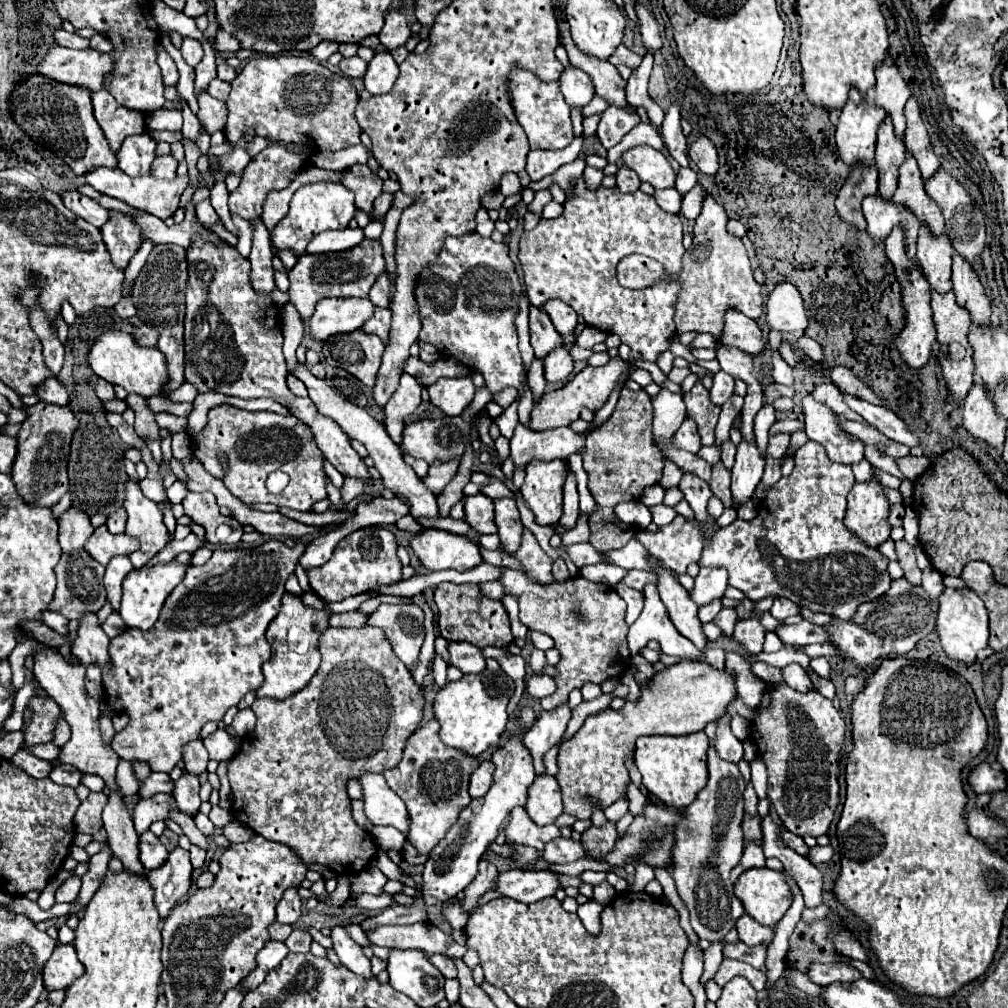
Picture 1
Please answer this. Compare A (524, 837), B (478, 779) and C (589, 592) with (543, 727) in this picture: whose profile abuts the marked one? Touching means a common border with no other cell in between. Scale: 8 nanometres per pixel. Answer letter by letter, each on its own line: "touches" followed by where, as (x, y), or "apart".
A: apart
B: apart
C: touches (555, 707)

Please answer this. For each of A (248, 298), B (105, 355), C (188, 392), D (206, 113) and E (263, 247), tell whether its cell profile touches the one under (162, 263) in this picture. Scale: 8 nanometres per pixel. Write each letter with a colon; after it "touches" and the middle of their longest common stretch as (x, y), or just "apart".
A: touches (184, 315)
B: touches (166, 368)
C: touches (175, 389)
D: apart
E: apart

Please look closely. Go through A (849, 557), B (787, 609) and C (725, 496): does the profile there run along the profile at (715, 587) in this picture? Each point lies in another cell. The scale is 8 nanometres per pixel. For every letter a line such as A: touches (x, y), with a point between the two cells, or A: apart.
A: touches (718, 566)
B: apart
C: apart

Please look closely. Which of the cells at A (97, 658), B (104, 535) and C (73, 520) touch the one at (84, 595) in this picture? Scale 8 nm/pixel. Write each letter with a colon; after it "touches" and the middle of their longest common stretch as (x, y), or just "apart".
A: touches (87, 613)
B: touches (94, 558)
C: touches (72, 551)

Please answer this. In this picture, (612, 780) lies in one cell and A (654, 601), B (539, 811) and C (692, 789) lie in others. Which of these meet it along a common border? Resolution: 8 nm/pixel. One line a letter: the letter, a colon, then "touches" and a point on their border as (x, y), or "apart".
A: touches (691, 659)
B: touches (561, 793)
C: touches (663, 734)

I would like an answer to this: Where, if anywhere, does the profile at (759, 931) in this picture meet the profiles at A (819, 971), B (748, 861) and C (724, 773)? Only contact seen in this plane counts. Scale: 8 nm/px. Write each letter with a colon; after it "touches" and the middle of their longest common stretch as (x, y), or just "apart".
A: apart
B: apart
C: touches (738, 919)

